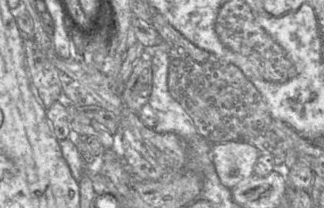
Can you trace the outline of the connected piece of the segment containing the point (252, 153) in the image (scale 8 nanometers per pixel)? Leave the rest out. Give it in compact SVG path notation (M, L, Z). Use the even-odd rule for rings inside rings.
M243 141L211 145L211 159L218 177L230 190L254 174L259 155L255 146Z

